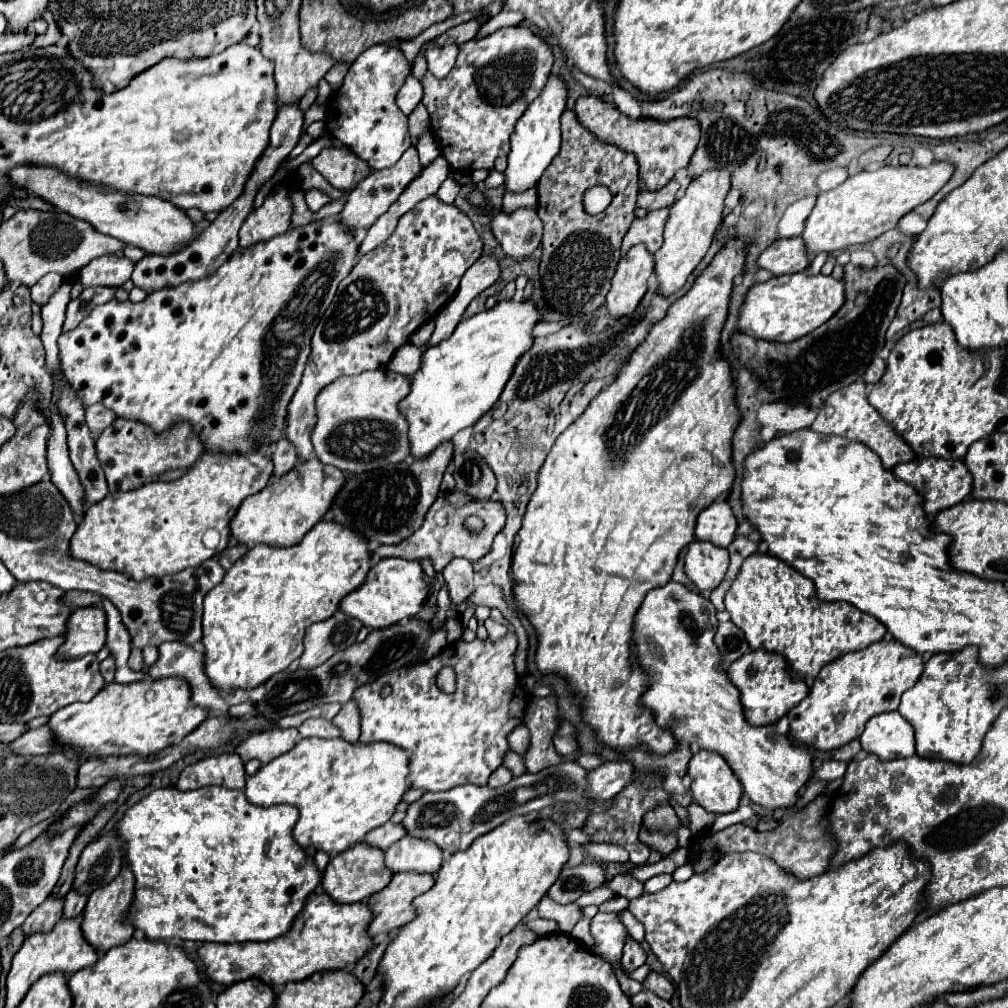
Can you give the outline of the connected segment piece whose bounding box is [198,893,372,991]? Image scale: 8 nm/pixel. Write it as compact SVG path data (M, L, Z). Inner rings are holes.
M310 893L302 911L294 919L290 931L282 937L276 937L272 941L246 941L246 943L202 943L198 949L198 955L202 963L206 965L208 979L222 985L232 985L242 979L256 977L264 981L266 985L272 985L274 991L280 991L288 981L302 981L310 977L316 971L332 971L332 969L346 969L352 967L372 945L372 937L368 939L366 927L372 921L372 911L366 903L352 903L352 905L340 905L332 901L326 893Z

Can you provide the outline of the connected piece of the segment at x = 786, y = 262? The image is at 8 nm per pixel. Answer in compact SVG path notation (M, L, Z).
M800 237L776 239L760 257L758 267L770 271L772 275L798 273L808 267L810 259L804 251L804 243Z

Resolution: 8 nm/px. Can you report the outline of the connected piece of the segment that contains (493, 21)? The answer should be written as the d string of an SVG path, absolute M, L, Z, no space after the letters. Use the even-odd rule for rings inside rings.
M502 11L502 13L498 13L498 15L492 15L492 17L480 27L480 31L476 33L474 39L482 39L482 37L486 37L488 33L494 33L496 29L502 29L502 27L506 27L506 25L518 25L518 23L522 21L520 17L522 17L520 13L512 13L512 11Z

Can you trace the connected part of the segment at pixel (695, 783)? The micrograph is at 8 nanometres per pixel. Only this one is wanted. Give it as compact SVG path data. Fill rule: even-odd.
M698 751L690 763L688 763L688 777L692 779L690 791L694 795L694 801L710 811L710 813L730 813L738 809L740 803L740 795L742 795L742 785L738 781L738 777L732 773L732 769L728 767L728 763L710 751Z

